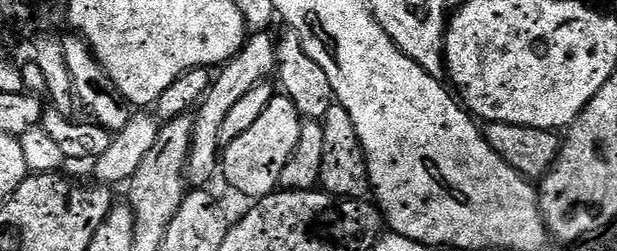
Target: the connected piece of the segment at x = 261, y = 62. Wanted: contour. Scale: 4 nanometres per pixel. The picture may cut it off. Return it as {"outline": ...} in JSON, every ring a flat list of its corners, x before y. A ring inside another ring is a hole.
{"outline":[[264,32,252,33,245,39,234,55,225,61,217,71,213,84,208,90,207,96,200,101,196,118,191,125,190,147,186,157,186,168,193,172,198,179,204,180,212,171,217,171,218,157,222,152,222,139,219,134,219,126,225,113,235,103,238,96,245,91,247,84,252,84,260,75,275,69,275,41,273,37]]}

